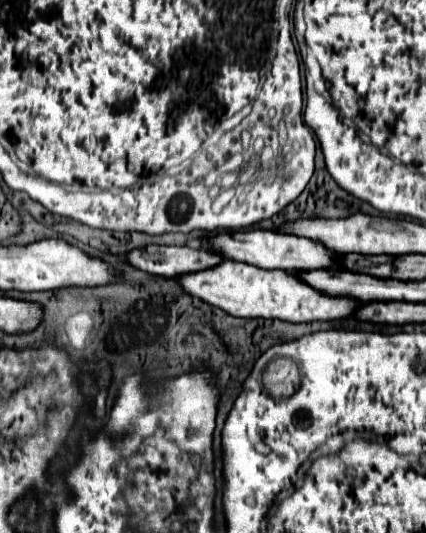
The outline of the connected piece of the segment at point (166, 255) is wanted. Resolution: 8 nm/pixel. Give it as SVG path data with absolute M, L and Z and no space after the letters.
M148 245L126 253L126 263L150 275L176 277L180 273L194 273L218 265L222 259L208 249L190 249L174 245Z

